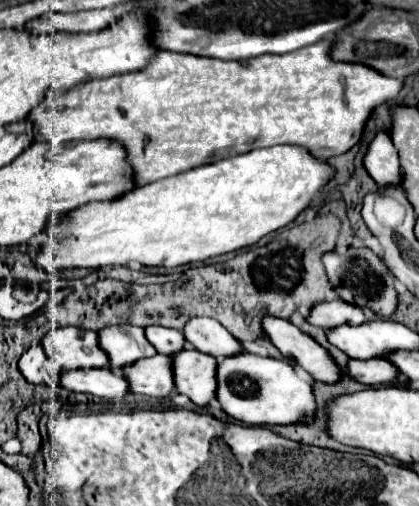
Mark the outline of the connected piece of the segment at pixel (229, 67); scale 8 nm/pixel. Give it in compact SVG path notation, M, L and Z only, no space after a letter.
M323 40L289 54L263 54L249 60L219 60L163 50L139 72L83 82L55 100L53 94L47 94L29 118L37 126L37 142L49 140L53 134L63 134L67 140L119 140L127 150L131 168L135 168L139 186L217 162L225 158L221 152L225 148L231 148L229 156L235 156L275 144L299 144L309 148L313 156L327 160L359 144L371 112L403 90L403 80L383 76L363 64L331 60L331 48L333 40Z

